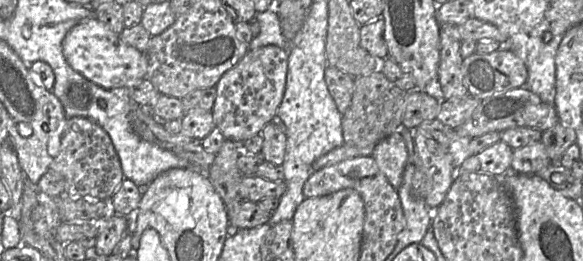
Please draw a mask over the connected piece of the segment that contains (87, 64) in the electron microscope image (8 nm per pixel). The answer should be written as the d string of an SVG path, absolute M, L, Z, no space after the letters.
M95 17L84 19L75 25L65 36L62 49L73 70L106 90L132 87L146 78L146 54L125 44L119 34Z

